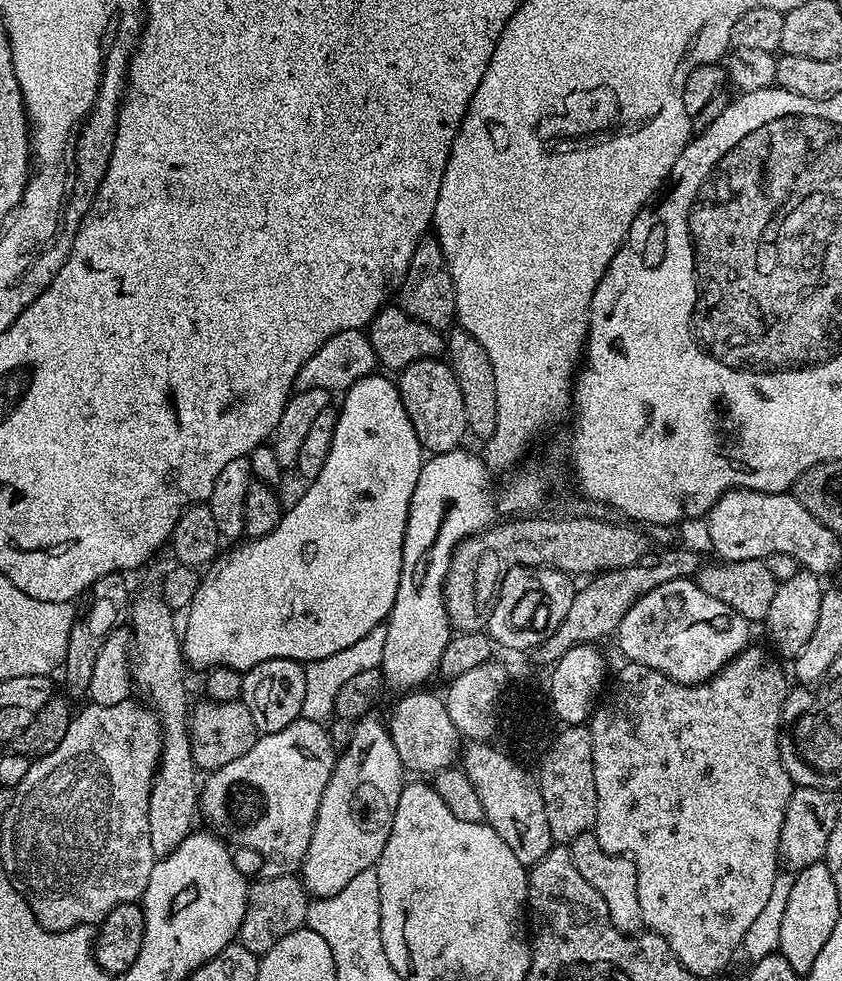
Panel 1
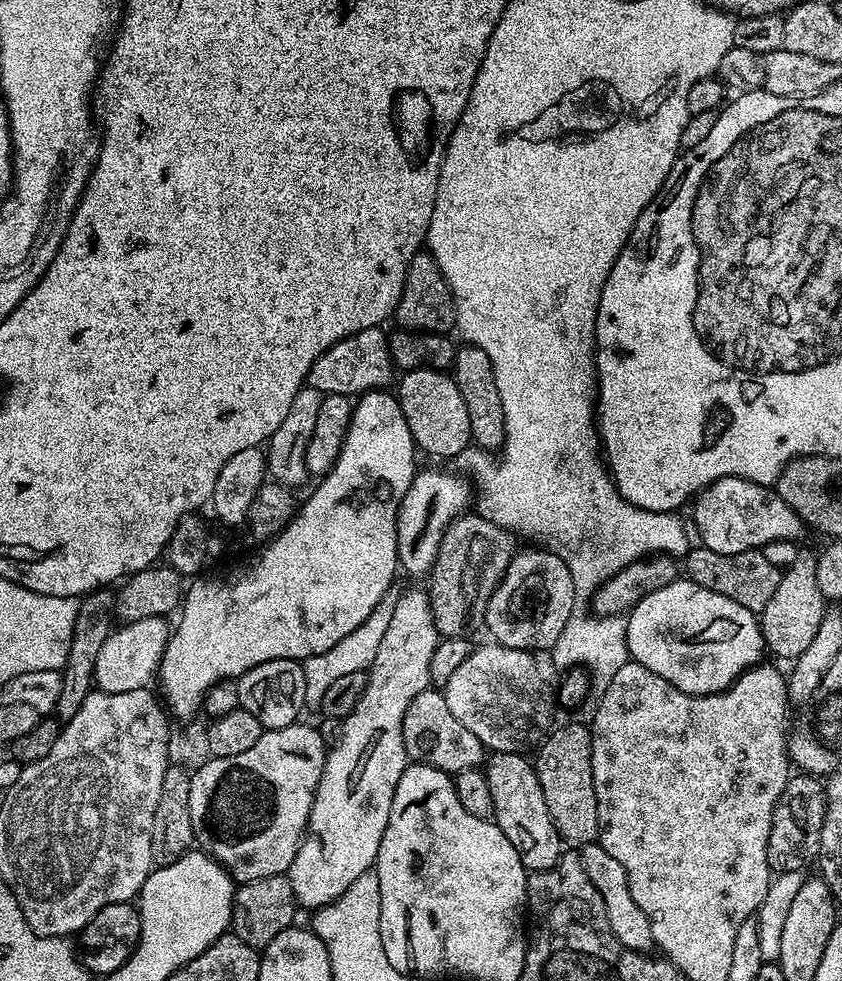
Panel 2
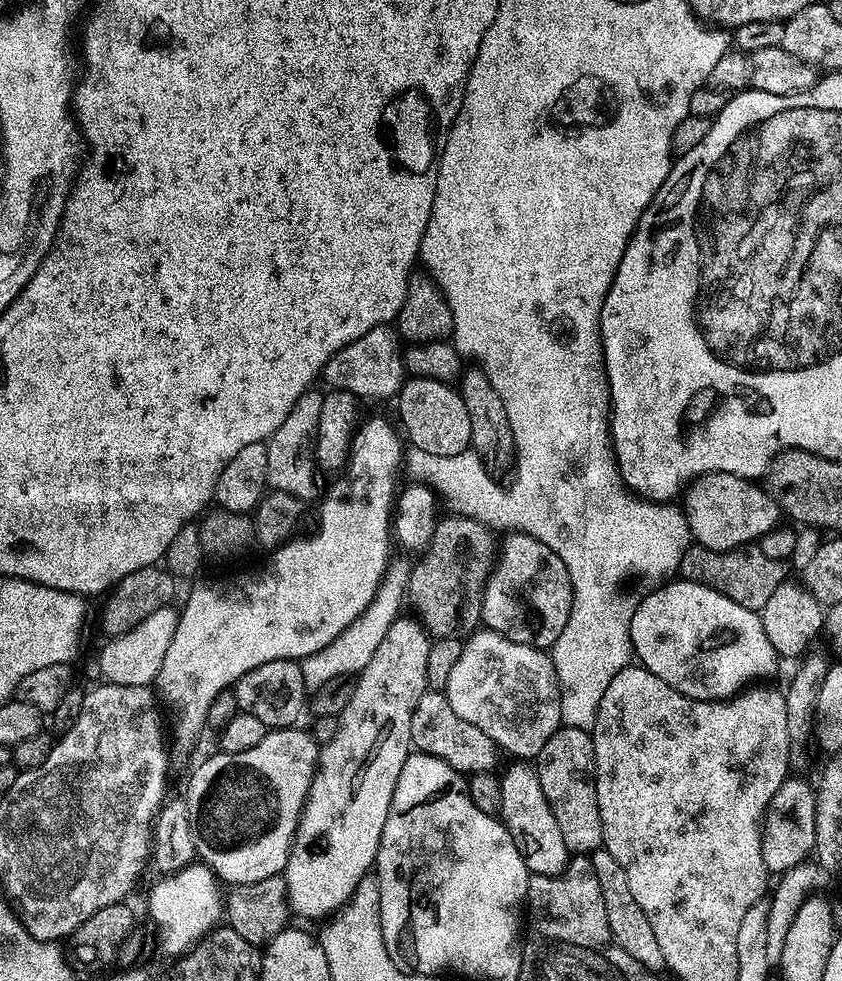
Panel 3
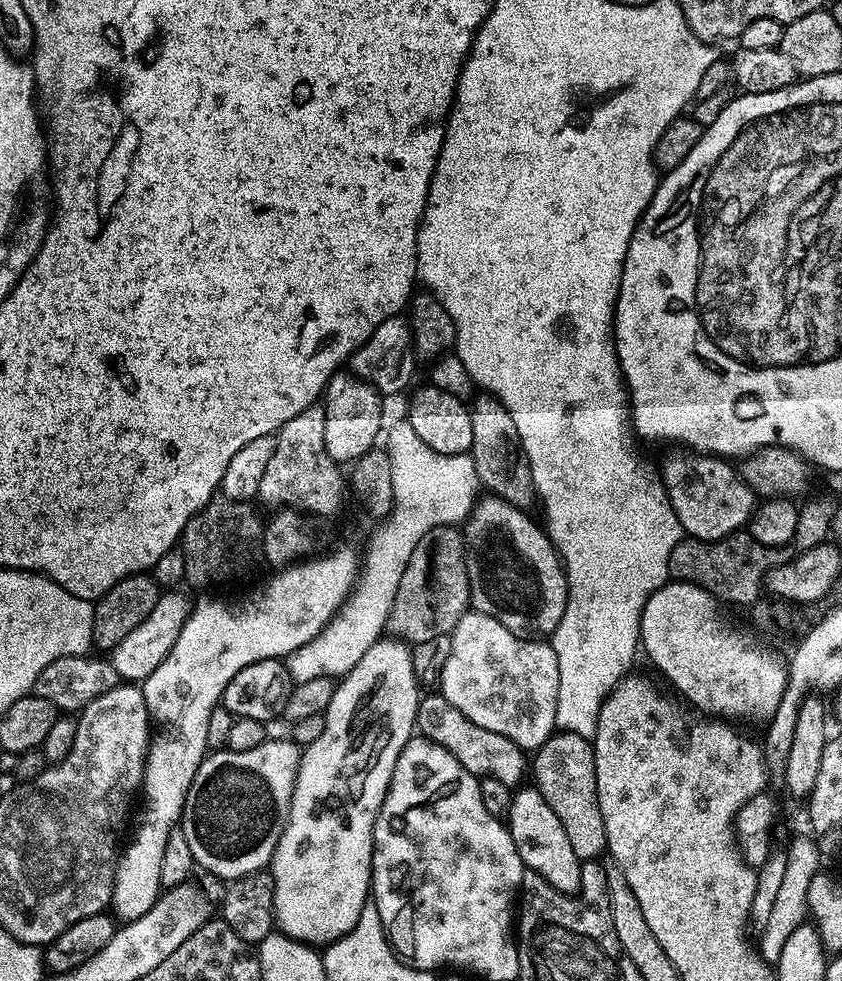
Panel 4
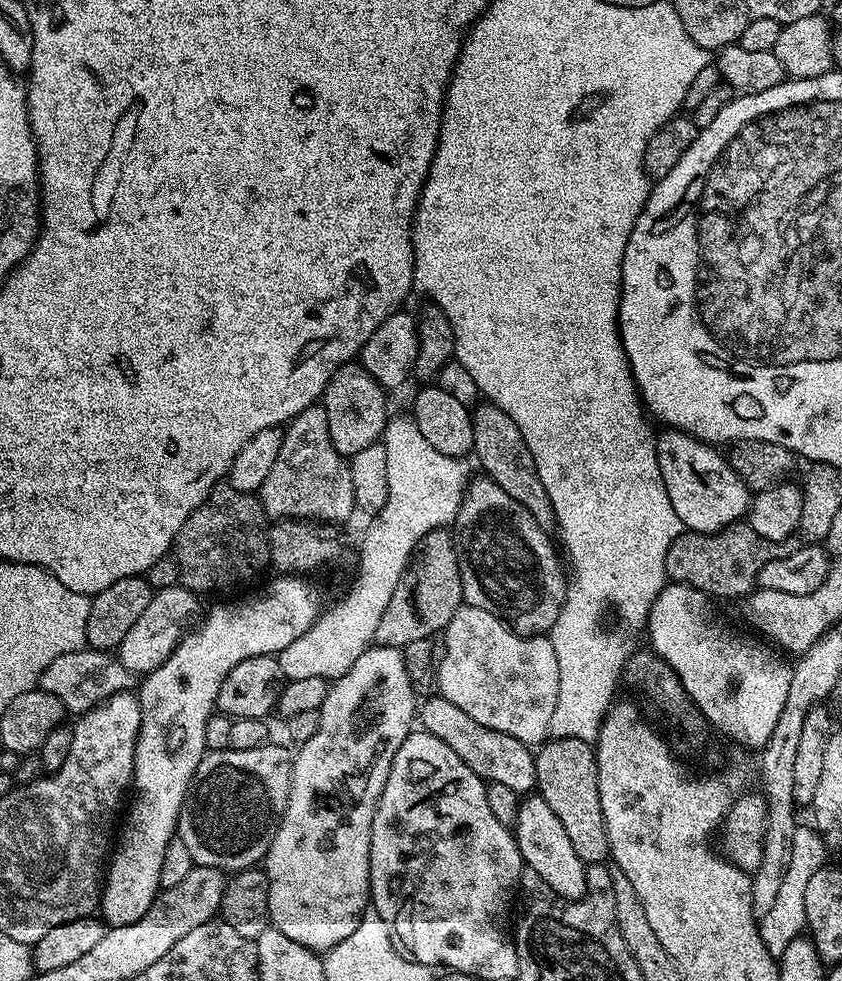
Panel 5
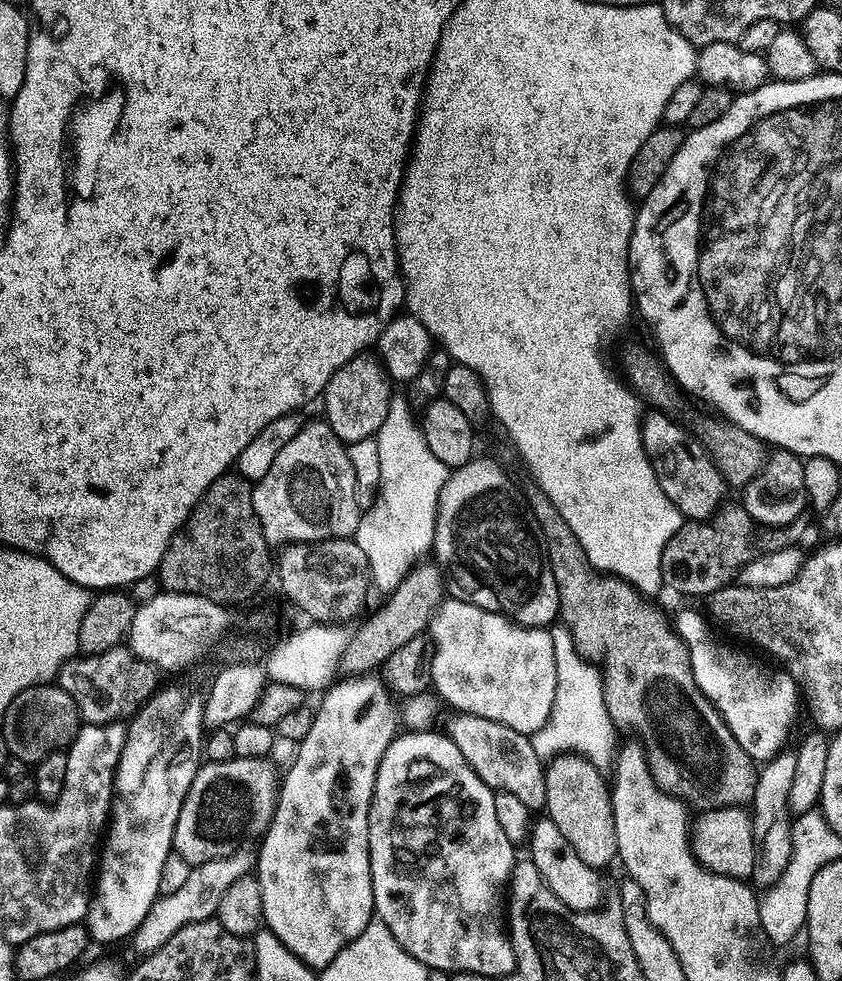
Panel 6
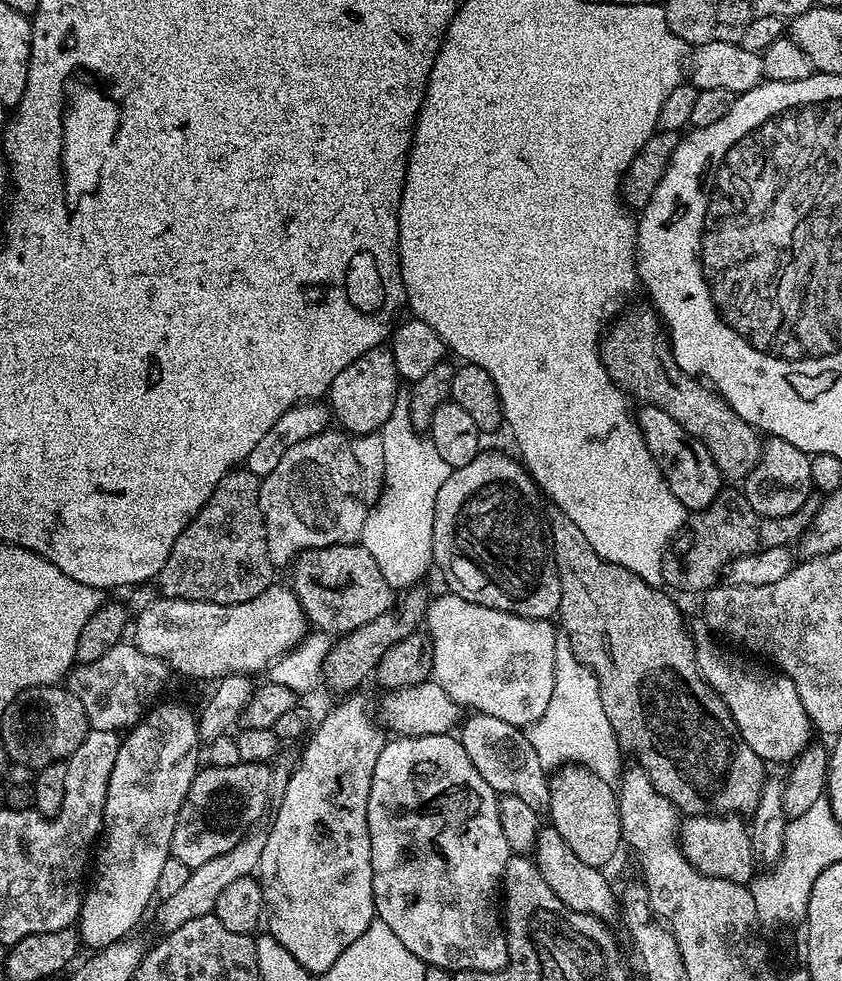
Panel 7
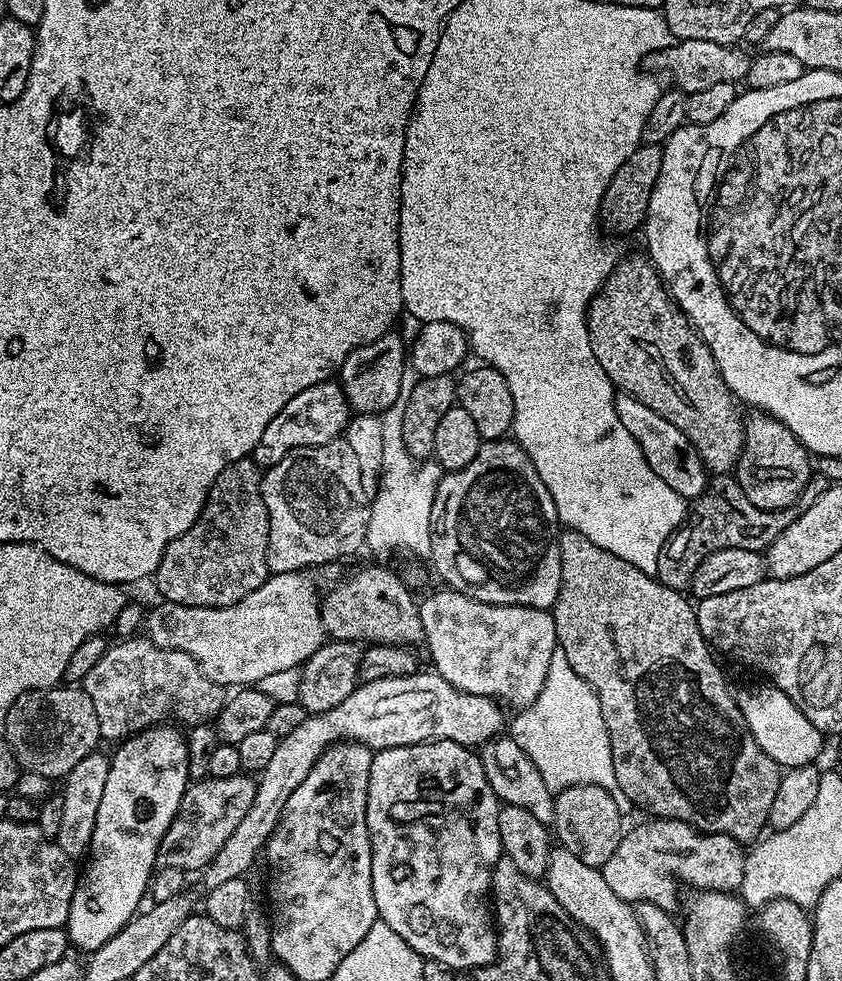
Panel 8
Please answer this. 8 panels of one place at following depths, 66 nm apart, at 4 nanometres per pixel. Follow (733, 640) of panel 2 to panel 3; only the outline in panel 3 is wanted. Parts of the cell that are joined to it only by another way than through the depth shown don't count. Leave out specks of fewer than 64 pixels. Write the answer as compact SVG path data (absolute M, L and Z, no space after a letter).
M657 587L656 590L660 594L660 596L656 596L656 600L650 600L645 595L643 598L648 601L648 604L641 599L640 603L642 603L644 608L640 606L636 607L634 618L630 622L630 638L632 639L632 651L635 659L639 661L643 667L650 669L654 674L658 674L658 678L662 678L662 682L666 682L674 690L686 694L691 700L726 700L737 695L741 690L747 689L753 682L767 681L764 680L767 676L775 674L778 655L774 646L770 644L770 639L767 638L766 631L763 630L759 612L751 612L750 610L744 612L746 606L736 608L738 602L728 604L730 598L720 600L722 594L708 596L708 600L696 600L696 596L692 596L692 600L688 600L688 596L684 596L684 600L676 600L676 596L664 596L661 587Z

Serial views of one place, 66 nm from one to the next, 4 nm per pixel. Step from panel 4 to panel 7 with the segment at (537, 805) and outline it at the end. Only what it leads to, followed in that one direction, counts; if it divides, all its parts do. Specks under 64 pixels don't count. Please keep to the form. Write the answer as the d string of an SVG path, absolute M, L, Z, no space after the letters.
M541 827L536 839L534 859L536 869L542 874L542 878L546 878L546 886L550 886L550 890L554 890L554 894L558 894L558 898L570 910L589 912L605 922L611 921L612 915L617 915L618 896L615 891L612 893L612 888L604 877L605 873L594 866L586 866L586 862L582 862L582 858L578 858L578 854L574 854L574 850L566 846L566 841L556 828Z

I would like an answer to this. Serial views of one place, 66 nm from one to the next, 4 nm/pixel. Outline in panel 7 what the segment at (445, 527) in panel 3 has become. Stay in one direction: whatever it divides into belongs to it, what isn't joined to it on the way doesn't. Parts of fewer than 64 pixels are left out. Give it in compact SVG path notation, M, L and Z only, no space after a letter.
M413 586L403 593L404 601L399 601L398 607L386 614L382 614L374 622L366 622L366 626L358 626L354 631L341 635L340 640L331 645L328 656L324 659L322 671L322 684L332 692L339 694L353 693L364 679L375 673L376 666L382 654L390 650L396 642L402 642L402 638L411 636L425 623L428 614L430 596L423 592L422 587Z

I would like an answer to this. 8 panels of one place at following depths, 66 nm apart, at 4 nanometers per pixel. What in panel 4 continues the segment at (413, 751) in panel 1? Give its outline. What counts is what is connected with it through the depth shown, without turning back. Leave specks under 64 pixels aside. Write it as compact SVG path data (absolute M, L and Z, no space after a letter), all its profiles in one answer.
M443 694L435 695L425 695L421 699L415 731L430 742L450 750L450 754L454 754L454 758L462 762L462 766L470 775L477 778L482 776L498 778L498 782L509 786L519 785L523 781L520 779L526 776L525 749L519 748L517 744L510 742L510 738L502 734L494 734L494 730L485 730L483 726L470 722L470 718L466 718L462 710L454 707Z

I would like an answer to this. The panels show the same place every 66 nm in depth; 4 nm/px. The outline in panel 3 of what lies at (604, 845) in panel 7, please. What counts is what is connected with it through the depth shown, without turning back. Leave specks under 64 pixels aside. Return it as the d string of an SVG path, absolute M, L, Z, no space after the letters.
M561 726L554 734L550 734L550 738L546 738L546 746L542 746L542 750L534 757L534 767L538 782L542 782L542 794L546 794L546 802L558 822L558 831L562 833L562 842L566 842L569 853L595 852L603 845L604 835L602 834L602 814L596 793L596 759L591 732Z

